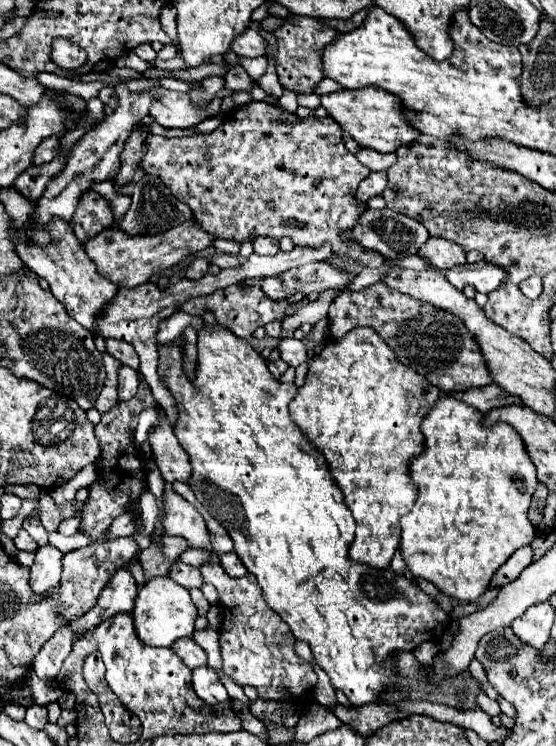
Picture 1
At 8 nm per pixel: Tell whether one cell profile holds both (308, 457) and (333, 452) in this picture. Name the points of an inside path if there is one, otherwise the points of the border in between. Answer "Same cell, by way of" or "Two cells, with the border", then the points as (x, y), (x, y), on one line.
Two cells, with the border (293, 421), (302, 431), (302, 434), (310, 441), (310, 444), (319, 453), (322, 453), (330, 469), (330, 474), (332, 474), (333, 479), (342, 491)

